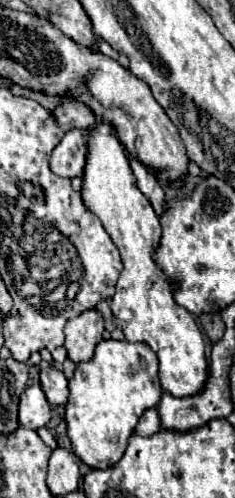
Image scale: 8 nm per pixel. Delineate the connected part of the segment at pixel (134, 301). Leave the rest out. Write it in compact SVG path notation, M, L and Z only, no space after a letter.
M65 95L65 103L57 107L53 115L62 130L89 129L89 155L81 197L85 205L101 219L105 231L121 253L123 271L117 281L117 293L111 299L115 325L123 329L127 341L147 343L157 353L159 381L165 393L173 397L193 397L201 393L209 379L205 341L191 313L175 303L167 277L151 259L153 249L161 237L159 217L155 215L151 203L137 189L115 129L95 117L87 105L73 101L69 95Z

